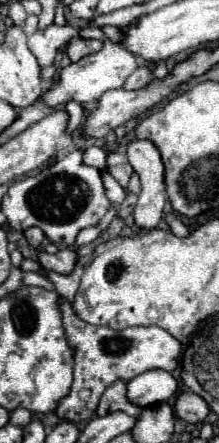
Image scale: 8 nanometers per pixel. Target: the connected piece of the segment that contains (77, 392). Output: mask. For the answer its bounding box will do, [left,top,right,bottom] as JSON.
[56,298,182,422]

